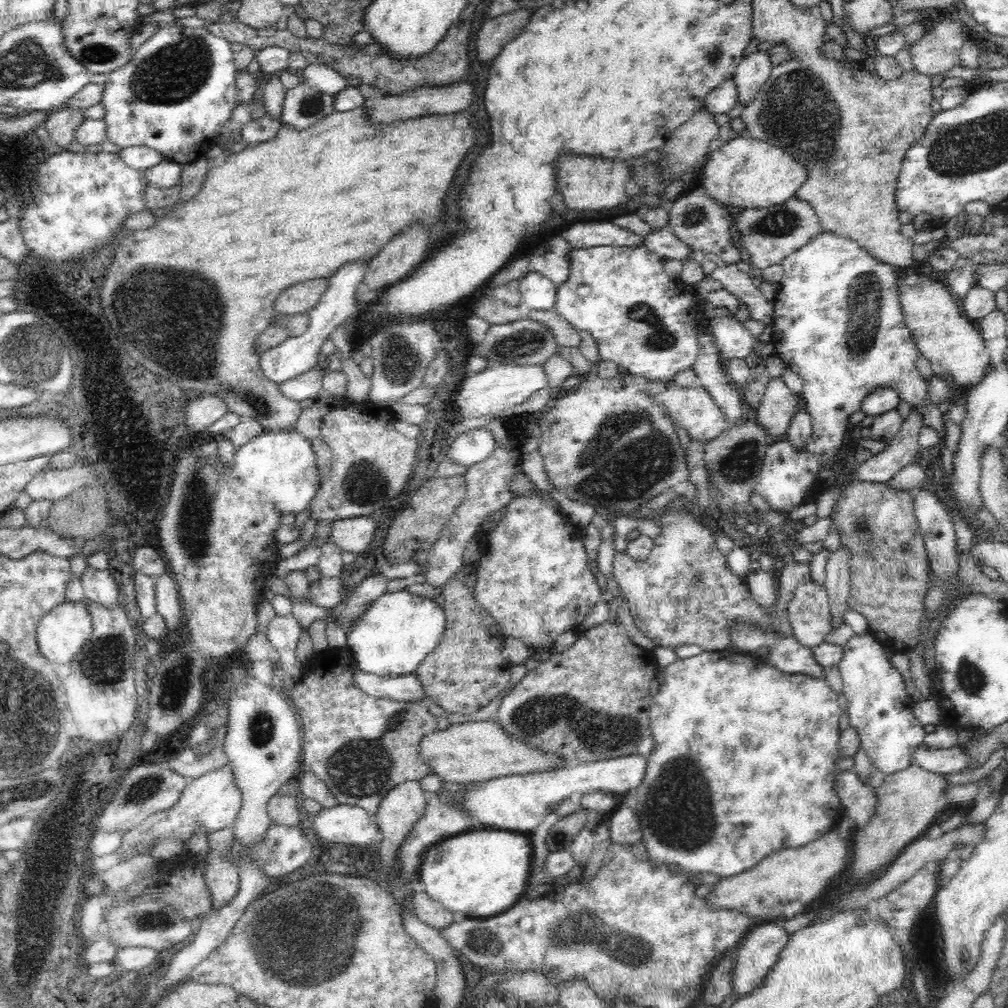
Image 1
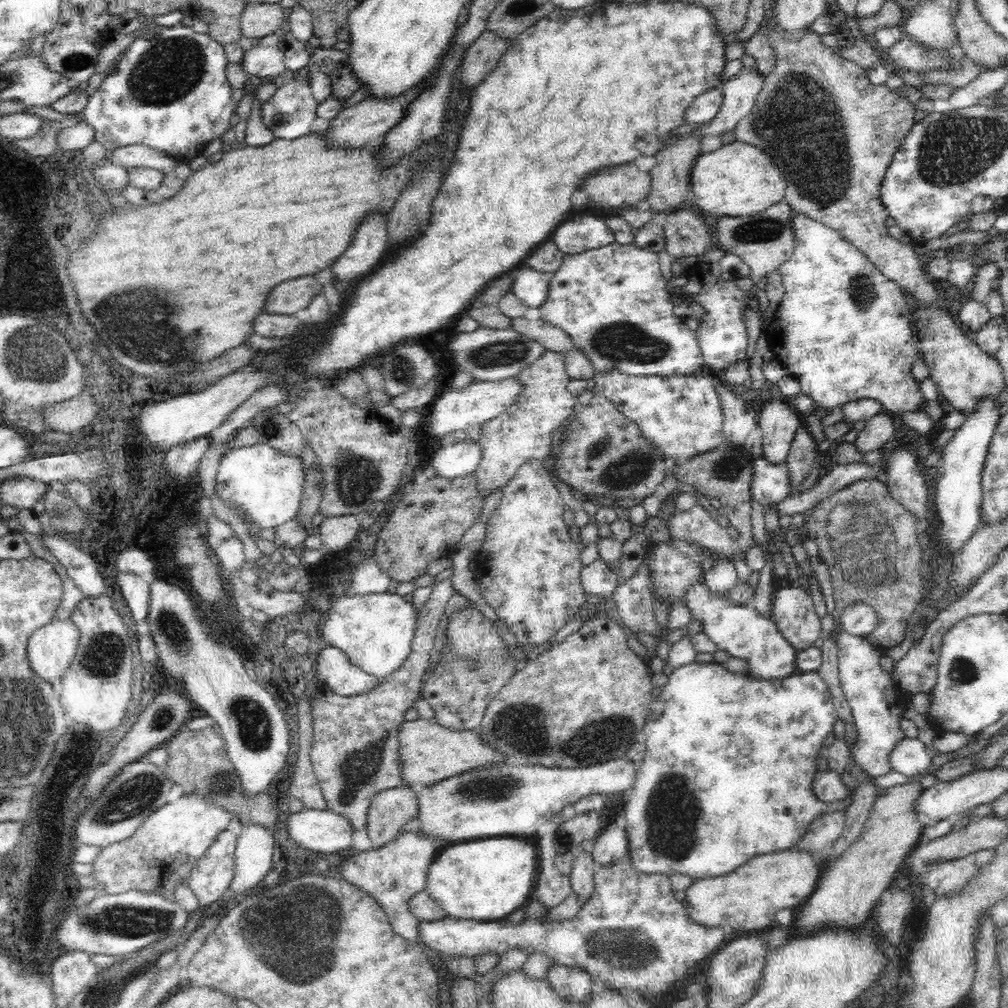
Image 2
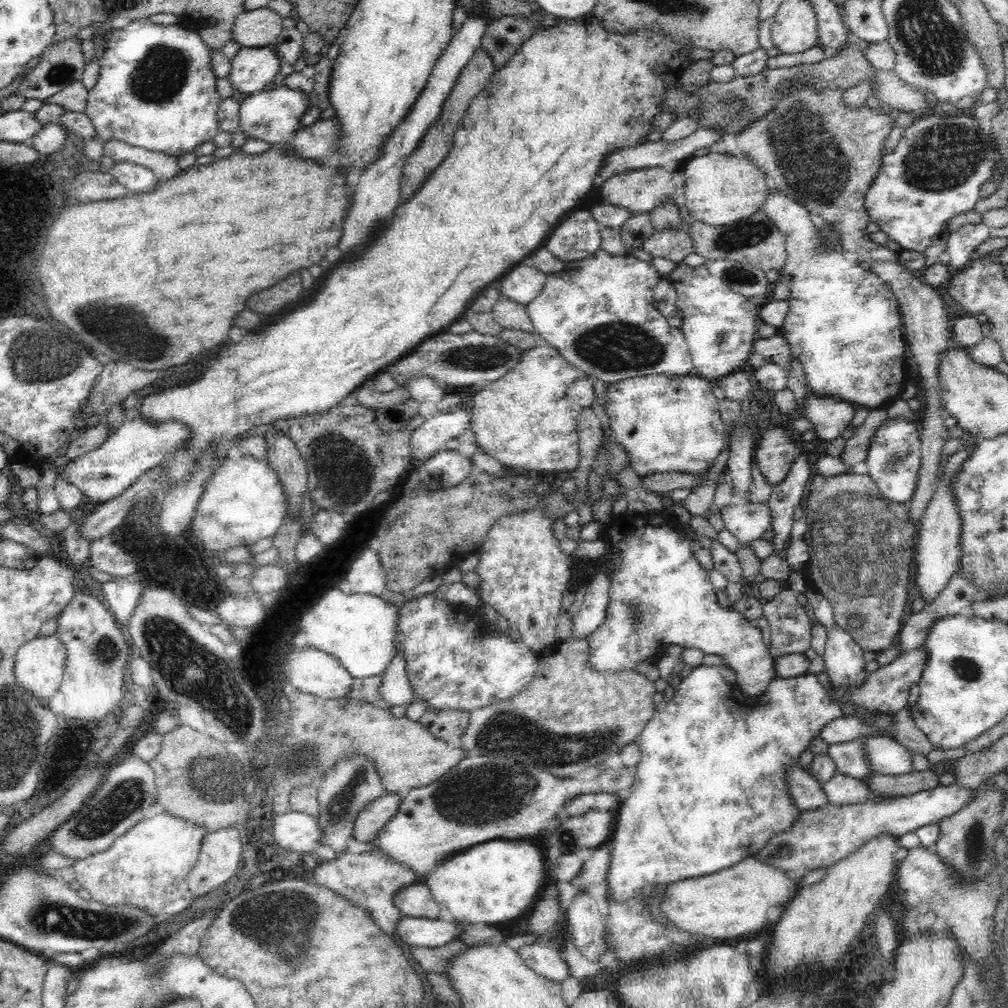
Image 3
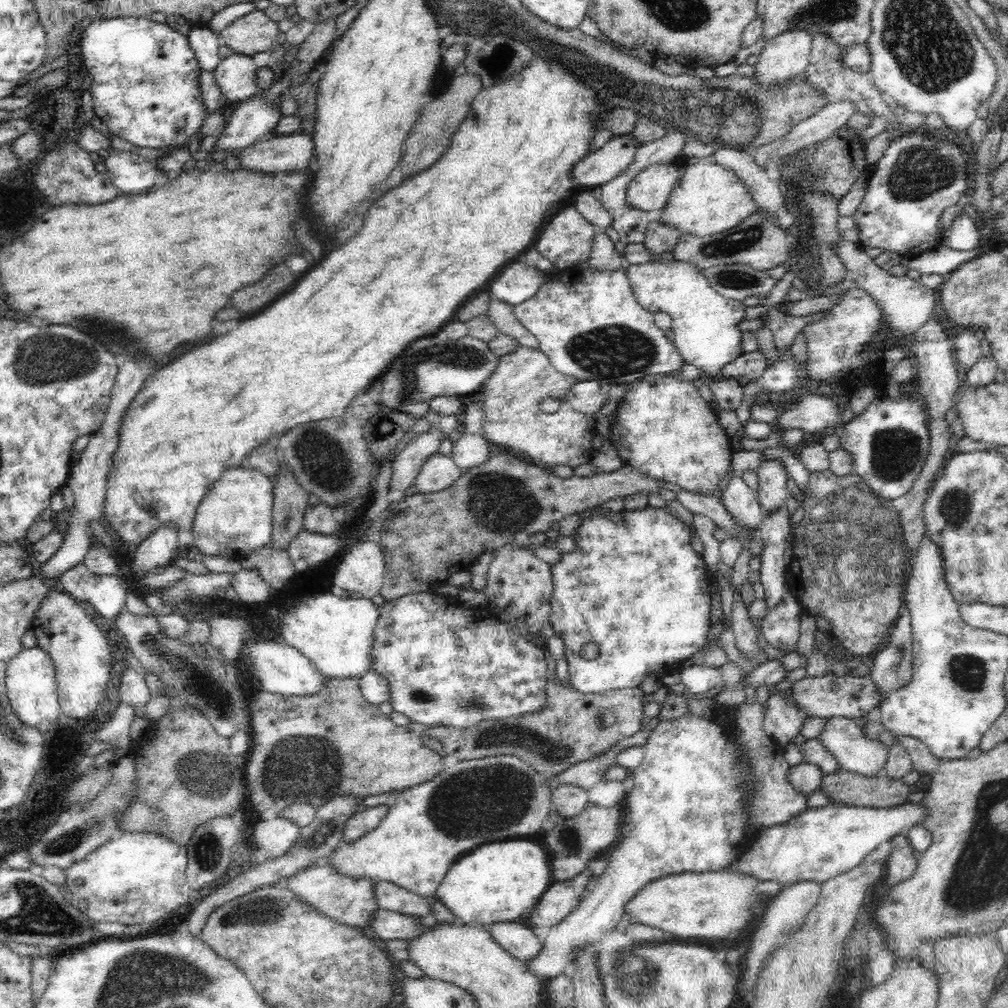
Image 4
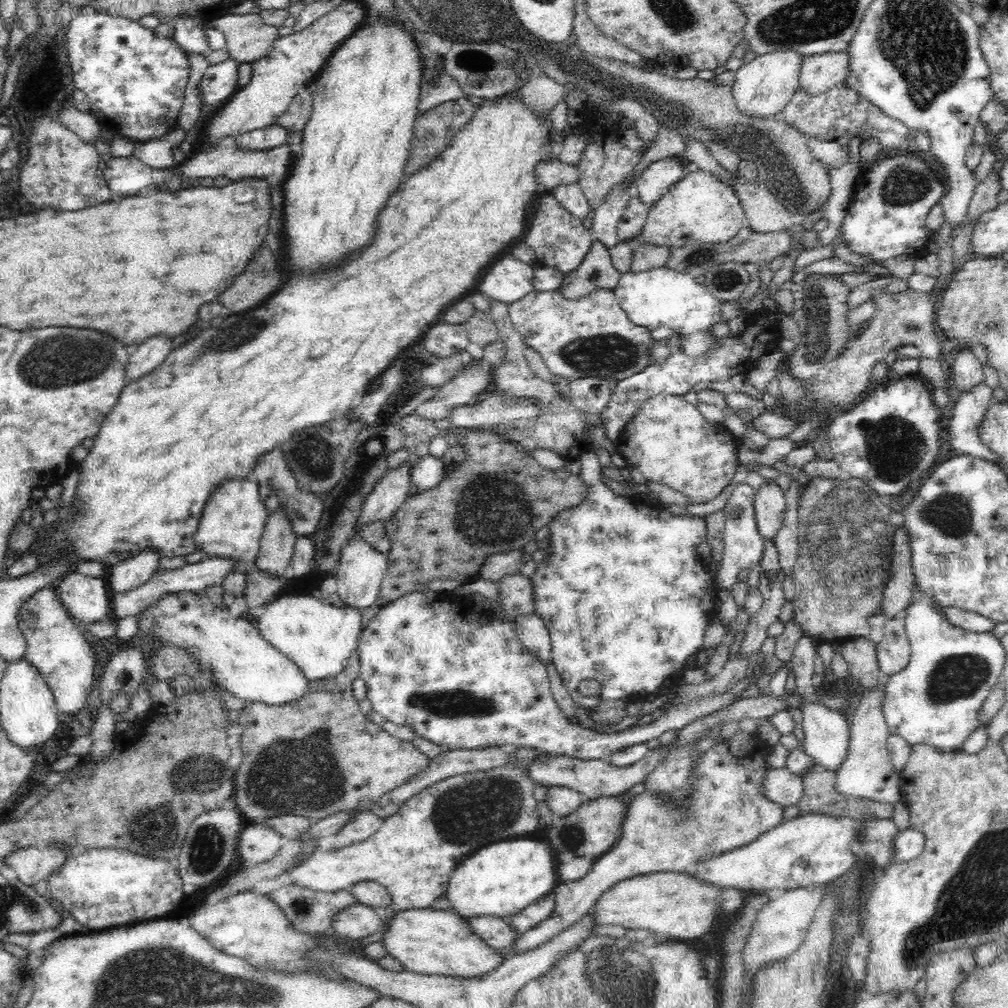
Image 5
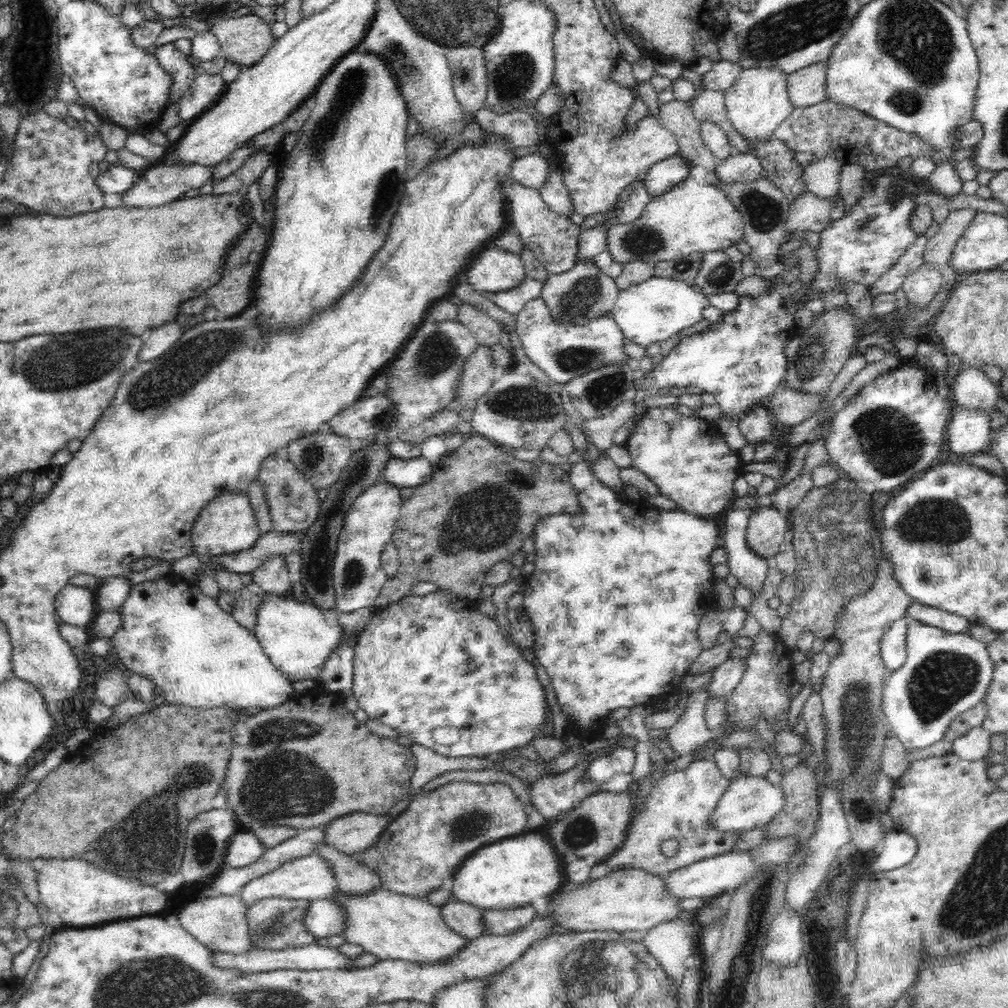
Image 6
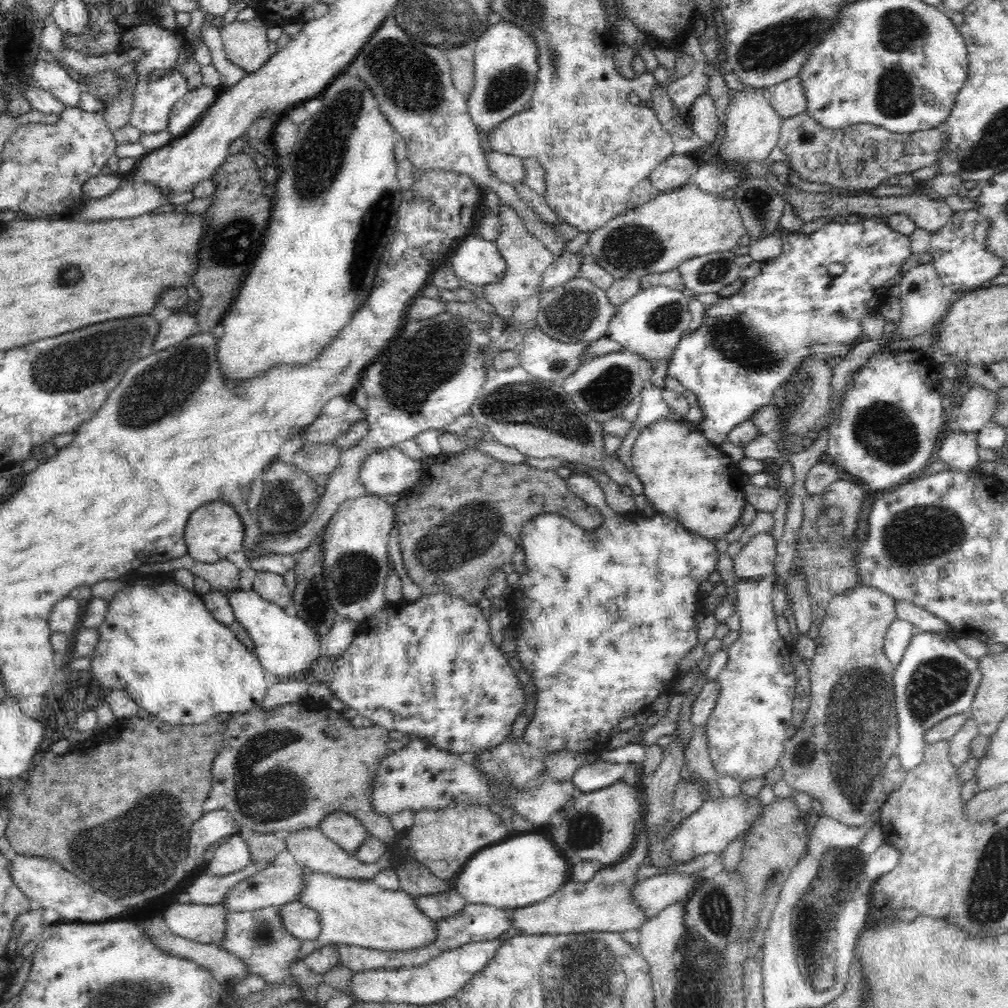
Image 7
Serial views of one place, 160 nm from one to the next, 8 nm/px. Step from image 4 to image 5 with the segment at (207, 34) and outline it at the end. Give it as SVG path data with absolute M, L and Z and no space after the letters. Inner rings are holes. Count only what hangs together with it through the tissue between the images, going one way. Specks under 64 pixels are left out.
M178 16L171 23L174 27L176 43L189 53L208 56L208 41L204 32L205 24L200 17Z

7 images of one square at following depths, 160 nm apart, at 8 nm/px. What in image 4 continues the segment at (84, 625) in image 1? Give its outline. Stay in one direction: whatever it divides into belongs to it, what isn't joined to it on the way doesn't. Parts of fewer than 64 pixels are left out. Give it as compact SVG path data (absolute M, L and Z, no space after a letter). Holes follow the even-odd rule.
M39 646L24 648L12 658L7 666L5 687L13 713L20 719L21 724L46 727L56 722L60 712L55 666L45 650Z

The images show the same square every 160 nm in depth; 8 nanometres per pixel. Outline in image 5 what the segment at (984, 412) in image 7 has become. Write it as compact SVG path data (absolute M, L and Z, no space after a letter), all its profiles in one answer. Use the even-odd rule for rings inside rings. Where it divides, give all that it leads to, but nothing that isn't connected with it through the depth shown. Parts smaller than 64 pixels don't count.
M970 347L954 348L955 360L950 374L954 376L954 386L960 393L974 388L976 384L984 382L984 372L982 363L972 353Z

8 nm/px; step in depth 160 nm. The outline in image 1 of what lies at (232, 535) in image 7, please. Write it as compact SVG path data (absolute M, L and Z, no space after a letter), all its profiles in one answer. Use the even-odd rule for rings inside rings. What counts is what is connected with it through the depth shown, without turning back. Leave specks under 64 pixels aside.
M292 428L292 430L263 430L256 435L256 438L239 447L235 454L234 467L241 472L238 477L242 476L244 479L246 476L246 481L249 481L250 485L269 490L270 494L274 496L272 501L279 506L280 514L298 514L306 510L320 488L320 471L316 469L316 452L313 449L313 443L306 440L296 428Z

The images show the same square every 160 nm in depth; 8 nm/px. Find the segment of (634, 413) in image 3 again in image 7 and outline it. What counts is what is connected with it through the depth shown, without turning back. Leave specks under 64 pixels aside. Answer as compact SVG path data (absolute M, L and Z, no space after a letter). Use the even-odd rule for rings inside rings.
M662 418L642 429L632 447L631 467L644 485L644 496L657 514L672 518L688 533L716 542L722 540L739 522L744 510L745 493L739 483L741 471L722 449L707 440L694 422Z

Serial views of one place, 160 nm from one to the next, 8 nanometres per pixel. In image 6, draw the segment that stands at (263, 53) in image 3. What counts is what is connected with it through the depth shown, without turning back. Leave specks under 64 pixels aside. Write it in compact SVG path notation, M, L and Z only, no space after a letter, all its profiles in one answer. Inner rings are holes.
M199 72L190 88L179 100L180 123L190 126L192 120L201 117L205 111L216 104L227 86L228 83L222 79L220 74Z

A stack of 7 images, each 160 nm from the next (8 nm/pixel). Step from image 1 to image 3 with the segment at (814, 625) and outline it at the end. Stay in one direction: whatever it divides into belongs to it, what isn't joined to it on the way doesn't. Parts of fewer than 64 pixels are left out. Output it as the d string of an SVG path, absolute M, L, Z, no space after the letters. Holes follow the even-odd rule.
M783 589L772 601L763 602L763 617L770 625L772 658L804 653L811 646L814 620L810 610L798 603L796 592Z

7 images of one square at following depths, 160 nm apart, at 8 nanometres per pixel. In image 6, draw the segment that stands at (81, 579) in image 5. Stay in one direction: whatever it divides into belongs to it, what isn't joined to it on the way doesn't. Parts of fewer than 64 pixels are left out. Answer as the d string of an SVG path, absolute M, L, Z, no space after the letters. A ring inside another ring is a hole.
M66 584L55 599L55 615L61 623L88 627L98 614L97 592L92 588L80 588Z

